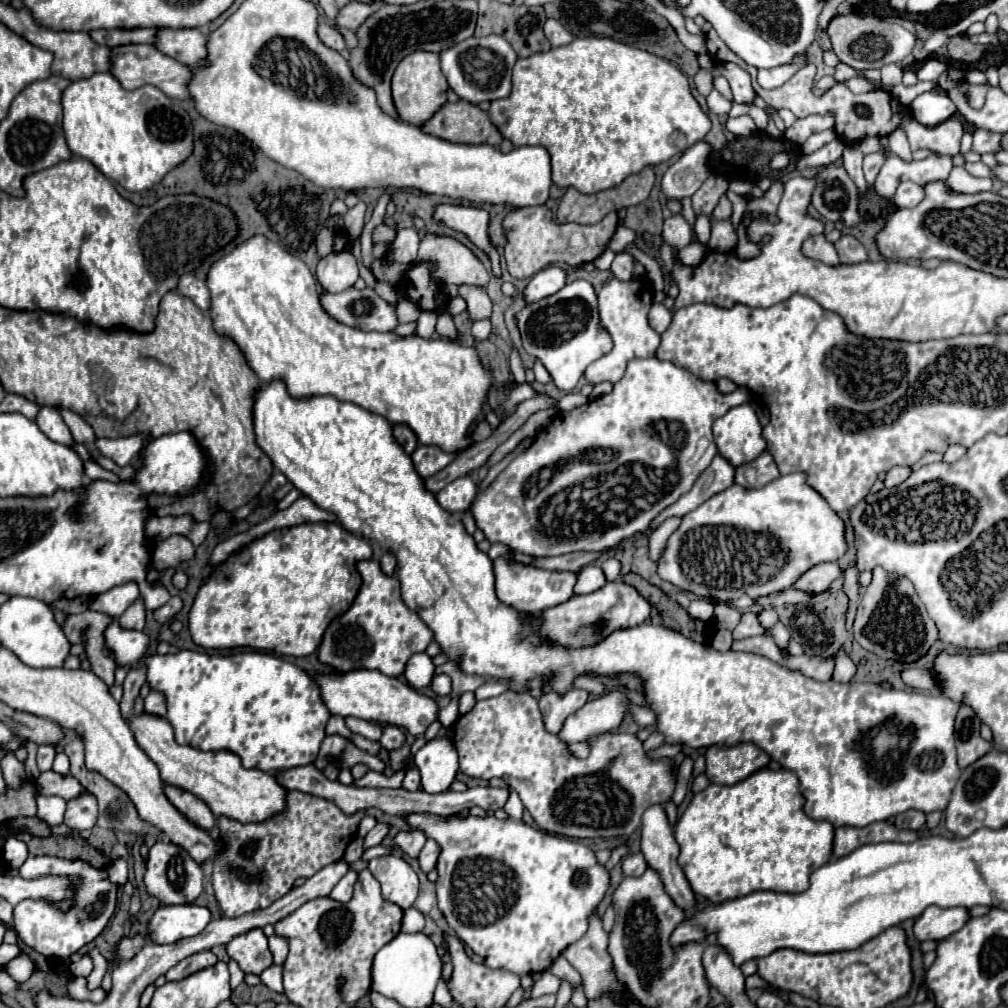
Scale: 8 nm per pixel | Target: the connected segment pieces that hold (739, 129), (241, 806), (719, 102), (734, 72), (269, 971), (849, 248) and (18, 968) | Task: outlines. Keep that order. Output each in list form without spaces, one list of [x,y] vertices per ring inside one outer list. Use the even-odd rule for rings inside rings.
[[[736,117],[736,119],[728,119],[726,129],[734,135],[750,135],[752,131],[756,131],[756,125],[750,117]]]
[[[148,713],[130,715],[128,725],[134,733],[138,747],[160,769],[162,781],[166,785],[184,789],[200,797],[200,801],[204,801],[216,817],[226,815],[242,823],[260,823],[284,811],[286,789],[278,785],[272,773],[264,773],[260,769],[244,769],[240,763],[240,757],[230,751],[206,751],[204,753],[188,745],[178,745],[174,741],[172,725],[164,717],[152,717]]]
[[[712,89],[712,93],[706,97],[706,101],[708,101],[708,109],[716,115],[722,115],[722,113],[730,111],[730,101],[724,99],[716,89]]]
[[[724,61],[724,65],[716,65],[712,67],[712,75],[714,77],[726,77],[730,87],[732,87],[732,93],[734,93],[734,99],[738,103],[752,103],[752,99],[756,97],[752,85],[750,85],[750,77],[744,69],[740,69],[738,65],[732,65],[728,61]]]
[[[272,965],[264,970],[260,975],[260,980],[269,989],[278,993],[284,992],[282,977],[283,967],[280,965]]]
[[[842,235],[836,243],[834,243],[838,255],[840,255],[840,263],[842,265],[854,265],[854,263],[862,263],[866,259],[866,251],[860,245],[858,239],[850,237],[850,235]]]
[[[21,951],[18,957],[9,961],[9,963],[22,963],[23,965],[5,965],[6,971],[11,977],[18,983],[24,983],[30,979],[30,975],[34,973],[34,963],[30,961],[30,957],[23,951]]]

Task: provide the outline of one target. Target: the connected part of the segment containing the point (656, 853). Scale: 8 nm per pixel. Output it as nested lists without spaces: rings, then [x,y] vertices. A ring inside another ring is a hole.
[[[652,805],[644,811],[642,815],[642,837],[640,837],[640,849],[642,849],[642,855],[646,857],[646,863],[656,869],[664,881],[664,887],[666,887],[666,893],[674,899],[674,903],[682,909],[690,909],[694,905],[694,893],[678,865],[678,843],[674,839],[674,831],[668,823],[668,817],[666,817],[666,811],[662,805]]]

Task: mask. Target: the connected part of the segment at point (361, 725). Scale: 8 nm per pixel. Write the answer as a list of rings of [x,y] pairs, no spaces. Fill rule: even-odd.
[[[346,717],[344,723],[350,731],[364,735],[364,737],[380,737],[380,731],[382,731],[380,725],[376,725],[372,721],[356,721],[356,717]]]

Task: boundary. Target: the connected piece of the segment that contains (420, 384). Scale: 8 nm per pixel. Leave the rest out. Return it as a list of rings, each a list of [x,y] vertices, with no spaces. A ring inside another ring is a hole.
[[[252,235],[248,241],[222,253],[220,259],[210,265],[206,287],[210,291],[210,309],[206,315],[212,319],[214,331],[238,345],[258,379],[284,379],[292,397],[334,395],[340,401],[356,403],[386,417],[390,423],[410,425],[422,445],[436,445],[446,453],[470,445],[470,437],[466,437],[468,427],[484,413],[482,403],[492,387],[490,371],[484,367],[474,347],[448,339],[422,339],[418,335],[400,337],[396,333],[360,331],[340,325],[328,317],[318,303],[316,279],[306,263],[292,257],[292,253],[274,241],[268,241],[264,235]]]

